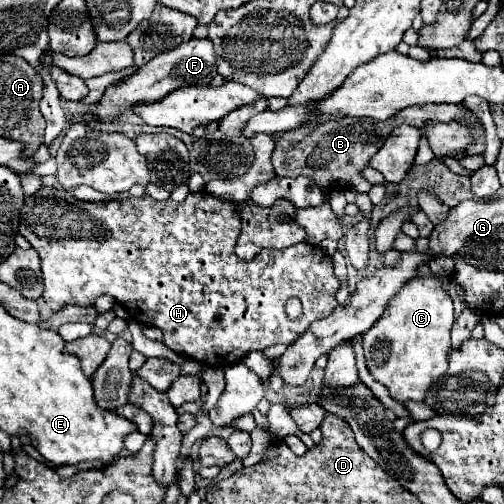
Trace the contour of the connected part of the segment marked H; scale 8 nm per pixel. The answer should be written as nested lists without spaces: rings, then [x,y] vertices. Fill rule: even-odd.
[[[41,188],[33,196],[25,198],[25,204],[21,208],[21,224],[19,224],[19,234],[25,240],[29,240],[29,244],[35,248],[35,252],[41,258],[41,272],[43,272],[43,284],[45,284],[43,300],[47,302],[47,306],[53,312],[61,310],[67,304],[91,306],[97,300],[97,296],[109,294],[125,306],[125,310],[131,314],[133,320],[137,320],[139,324],[155,326],[155,328],[163,330],[163,344],[167,348],[171,348],[173,352],[177,352],[181,356],[193,358],[193,360],[197,360],[205,366],[211,366],[211,368],[227,368],[233,362],[239,362],[245,354],[249,354],[253,350],[263,350],[263,348],[275,346],[275,344],[289,346],[289,344],[293,344],[293,340],[297,340],[297,336],[301,336],[311,326],[311,322],[329,316],[337,308],[335,294],[337,294],[337,288],[339,288],[339,280],[335,278],[335,272],[333,272],[333,260],[325,250],[321,250],[319,246],[311,246],[307,242],[299,242],[297,246],[289,246],[285,250],[263,250],[251,262],[243,262],[233,254],[239,230],[241,230],[241,218],[239,218],[237,204],[229,202],[229,200],[223,200],[223,198],[217,198],[209,192],[191,192],[185,202],[173,202],[171,198],[165,200],[165,202],[157,202],[149,196],[145,196],[145,198],[127,198],[125,202],[117,202],[117,200],[83,202],[83,200],[73,198],[69,192],[65,192],[61,188]],[[289,298],[299,298],[301,300],[303,314],[297,320],[287,318],[285,302]]]

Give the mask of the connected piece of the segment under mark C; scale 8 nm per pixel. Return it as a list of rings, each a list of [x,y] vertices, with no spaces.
[[[419,276],[409,280],[391,300],[385,312],[381,314],[379,322],[363,334],[363,350],[367,368],[373,374],[373,378],[381,384],[385,384],[395,400],[401,404],[407,400],[423,400],[429,386],[439,380],[447,370],[447,352],[451,348],[449,332],[453,326],[453,300],[445,294],[441,280],[437,276]]]

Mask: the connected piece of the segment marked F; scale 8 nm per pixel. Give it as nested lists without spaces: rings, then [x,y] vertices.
[[[193,38],[193,40],[177,46],[171,52],[159,54],[157,58],[153,58],[151,62],[141,66],[137,74],[121,80],[117,84],[111,84],[103,94],[103,100],[99,104],[95,104],[95,108],[97,108],[99,116],[111,120],[117,116],[117,112],[131,110],[135,104],[141,104],[141,102],[157,102],[157,100],[165,98],[165,94],[169,94],[181,86],[207,86],[207,84],[211,84],[211,80],[215,76],[217,76],[217,62],[215,62],[213,42],[209,42],[207,38],[205,40]]]

